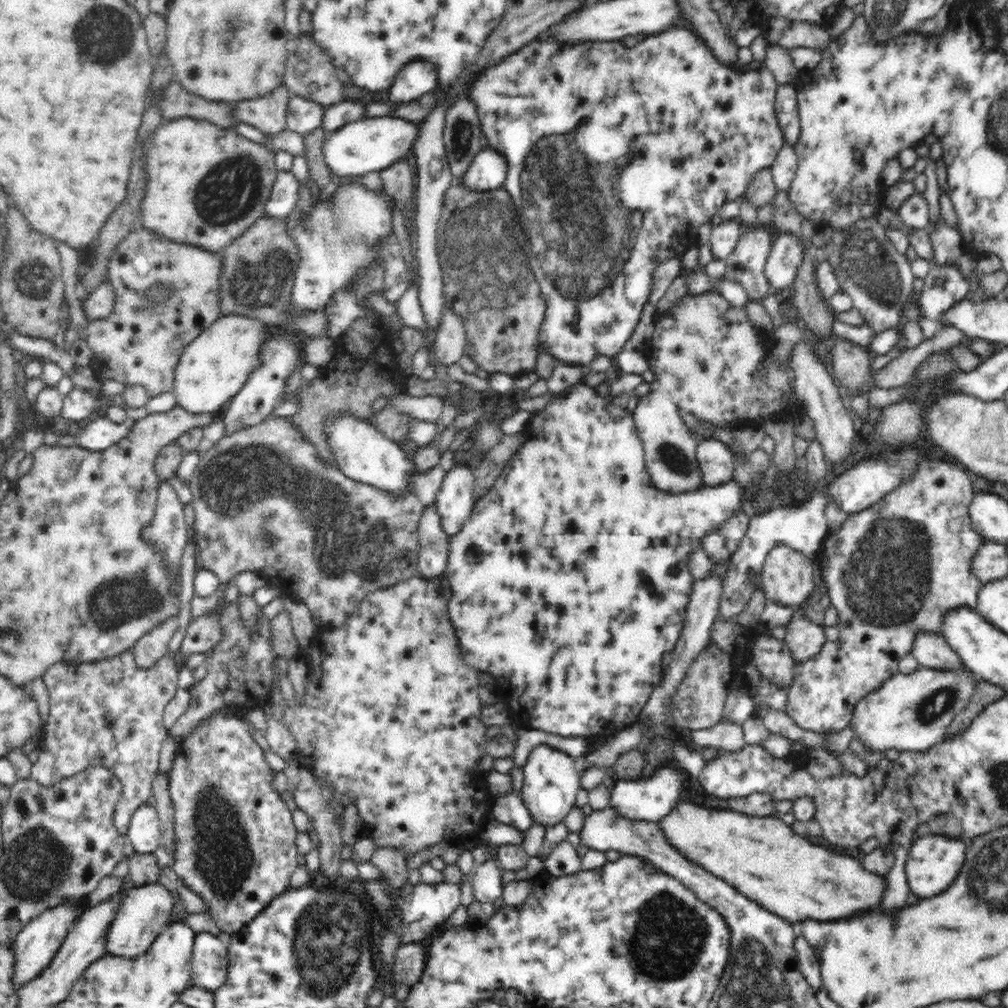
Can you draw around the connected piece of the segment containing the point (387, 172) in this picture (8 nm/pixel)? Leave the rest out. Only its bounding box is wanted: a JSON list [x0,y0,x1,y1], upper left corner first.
[379,160,415,220]

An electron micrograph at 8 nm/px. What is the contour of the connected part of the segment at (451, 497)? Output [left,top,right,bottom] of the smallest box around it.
[434,465,475,537]

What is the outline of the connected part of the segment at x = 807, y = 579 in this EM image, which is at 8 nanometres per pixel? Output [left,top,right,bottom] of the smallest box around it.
[761,544,817,607]

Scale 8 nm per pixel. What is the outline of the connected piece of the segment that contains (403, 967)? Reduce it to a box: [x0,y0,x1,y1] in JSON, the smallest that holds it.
[393,942,426,987]

